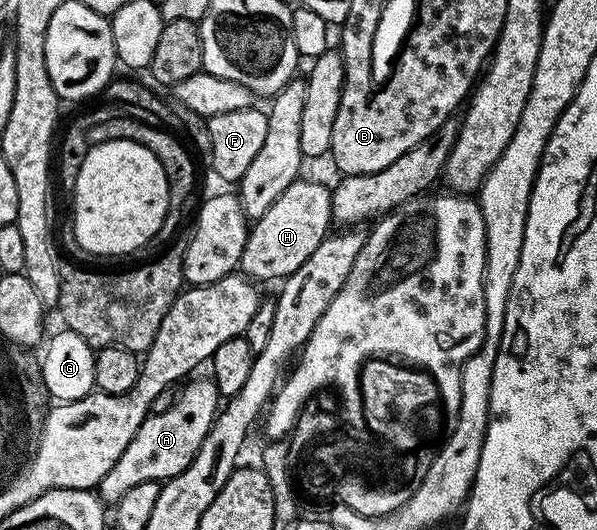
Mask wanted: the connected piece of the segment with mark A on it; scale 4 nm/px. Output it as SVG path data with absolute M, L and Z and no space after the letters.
M213 379L193 380L181 385L182 393L180 390L175 395L168 410L147 416L136 430L132 442L125 447L124 454L120 455L112 470L99 482L96 491L107 505L117 504L120 498L124 498L124 494L128 494L128 490L132 490L132 486L140 486L140 482L171 480L189 466L192 458L196 458L214 424L214 417L220 411L220 397Z

